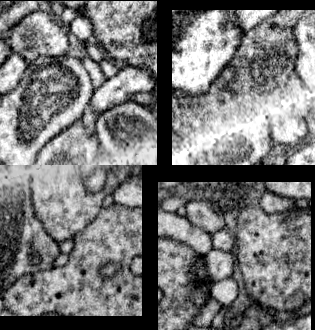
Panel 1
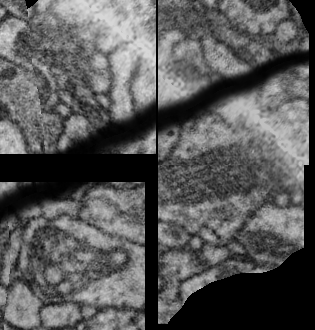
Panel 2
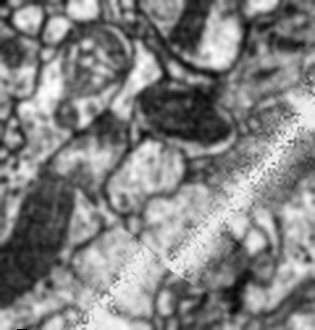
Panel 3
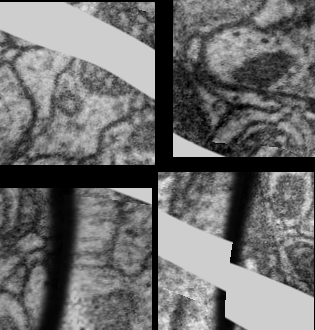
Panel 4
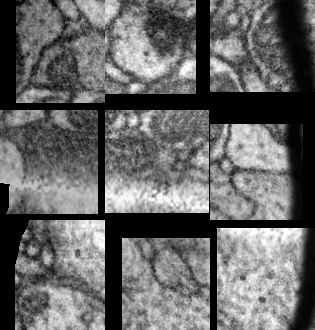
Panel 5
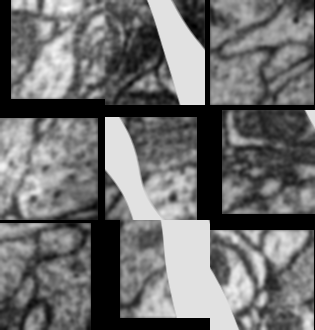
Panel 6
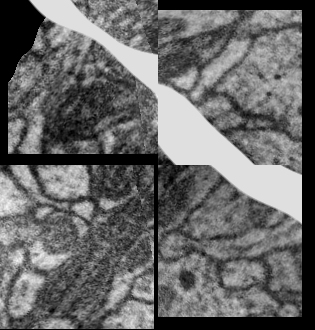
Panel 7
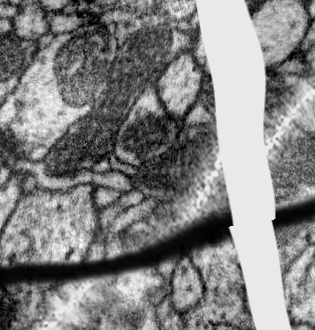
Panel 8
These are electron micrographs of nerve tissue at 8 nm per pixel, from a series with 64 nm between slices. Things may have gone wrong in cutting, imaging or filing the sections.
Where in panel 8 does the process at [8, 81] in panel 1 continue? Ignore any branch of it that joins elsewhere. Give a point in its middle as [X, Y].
[31, 23]

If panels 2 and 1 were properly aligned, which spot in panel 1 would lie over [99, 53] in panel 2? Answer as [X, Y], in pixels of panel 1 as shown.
[213, 229]

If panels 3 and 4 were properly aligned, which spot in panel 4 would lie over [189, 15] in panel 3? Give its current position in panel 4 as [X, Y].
[286, 63]

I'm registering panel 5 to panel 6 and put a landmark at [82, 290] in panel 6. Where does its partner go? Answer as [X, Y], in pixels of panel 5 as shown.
[163, 323]

